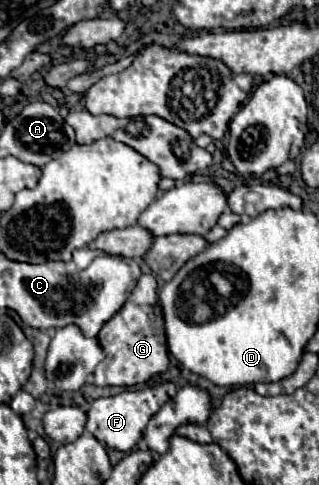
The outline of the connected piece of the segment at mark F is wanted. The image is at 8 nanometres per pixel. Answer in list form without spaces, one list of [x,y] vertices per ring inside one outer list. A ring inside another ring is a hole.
[[[167,382],[155,388],[147,388],[147,390],[137,390],[137,392],[121,392],[117,396],[109,396],[109,398],[99,398],[91,404],[91,410],[87,412],[89,420],[87,420],[87,430],[105,446],[113,448],[113,450],[121,450],[121,452],[129,452],[137,440],[145,434],[147,422],[159,412],[159,408],[173,396],[175,384]]]

